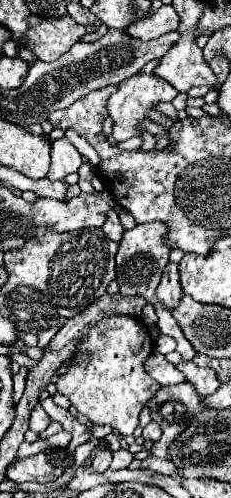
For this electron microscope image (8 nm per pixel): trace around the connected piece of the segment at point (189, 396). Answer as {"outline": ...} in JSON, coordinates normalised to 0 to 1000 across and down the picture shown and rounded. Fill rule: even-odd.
{"outline":[[[792,769],[792,773],[749,773],[749,777],[697,777],[671,797],[645,801],[645,817],[654,817],[654,837],[662,845],[680,845],[706,861],[697,882],[662,894],[654,910],[680,918],[732,918],[723,914],[723,898],[766,882],[766,873],[784,873],[818,849],[844,841],[853,829],[905,821],[879,809],[879,793],[861,793],[844,785],[844,777],[827,777],[827,769]],[[714,809],[749,809],[749,833],[706,837],[697,833],[697,817]]]}

